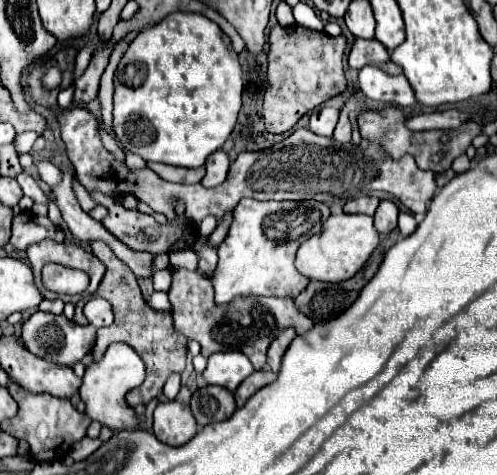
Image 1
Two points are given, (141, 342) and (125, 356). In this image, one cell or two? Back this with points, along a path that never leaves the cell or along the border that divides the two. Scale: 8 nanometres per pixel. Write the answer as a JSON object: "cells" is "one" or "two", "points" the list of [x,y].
{"cells":"two","points":[[94,361],[99,362],[113,343],[127,344],[136,351],[136,354],[142,358],[145,364],[145,380],[141,386],[130,390],[127,396]]}

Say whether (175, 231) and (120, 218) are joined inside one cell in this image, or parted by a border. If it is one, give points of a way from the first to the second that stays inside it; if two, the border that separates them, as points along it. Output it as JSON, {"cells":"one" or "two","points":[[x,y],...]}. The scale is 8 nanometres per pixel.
{"cells":"one","points":[[148,222]]}

